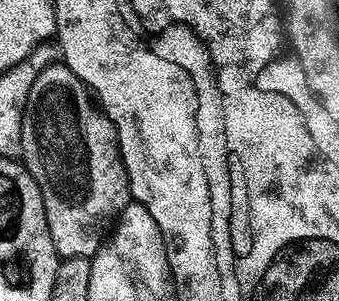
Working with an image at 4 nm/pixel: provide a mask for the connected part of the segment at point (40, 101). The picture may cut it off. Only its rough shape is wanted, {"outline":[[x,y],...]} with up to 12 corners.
{"outline":[[59,61],[21,162],[52,245],[90,259],[131,202],[118,128]]}

